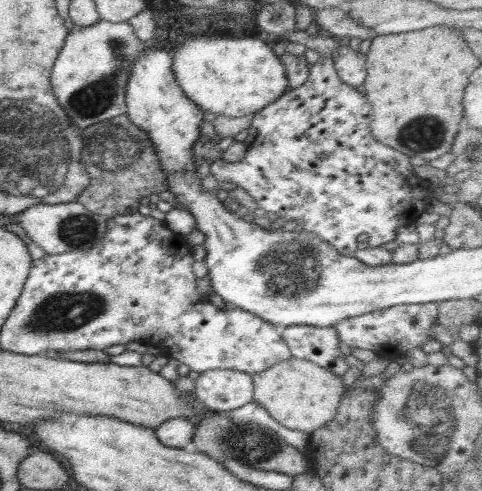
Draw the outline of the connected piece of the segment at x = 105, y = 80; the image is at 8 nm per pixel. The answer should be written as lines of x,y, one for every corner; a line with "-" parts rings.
101,19
93,26
73,25
69,34
67,34
67,38
65,38
61,52
58,54
57,62
51,70
51,76
49,76
49,82
53,86
53,94
59,102
59,106
63,108
69,120
71,120
71,124
75,124
75,126
84,130
92,124
126,114
125,95
131,65
137,59
137,55
147,46
147,43
135,35
128,22
109,22

